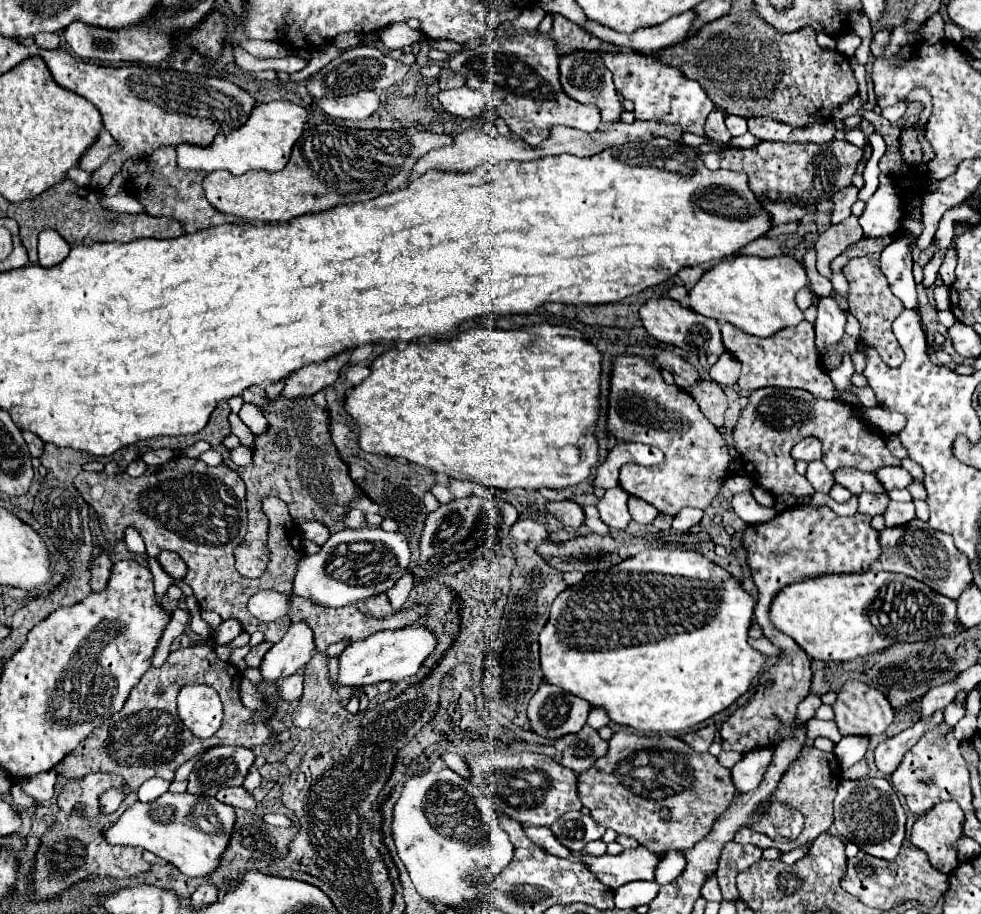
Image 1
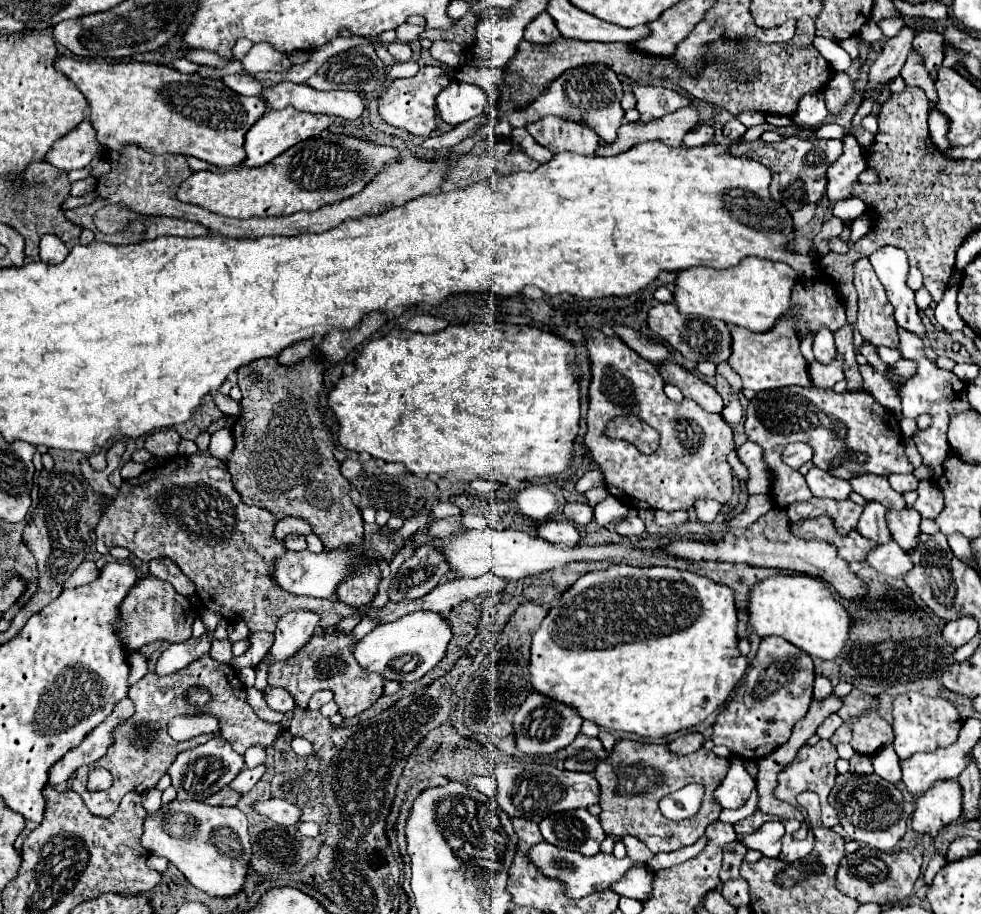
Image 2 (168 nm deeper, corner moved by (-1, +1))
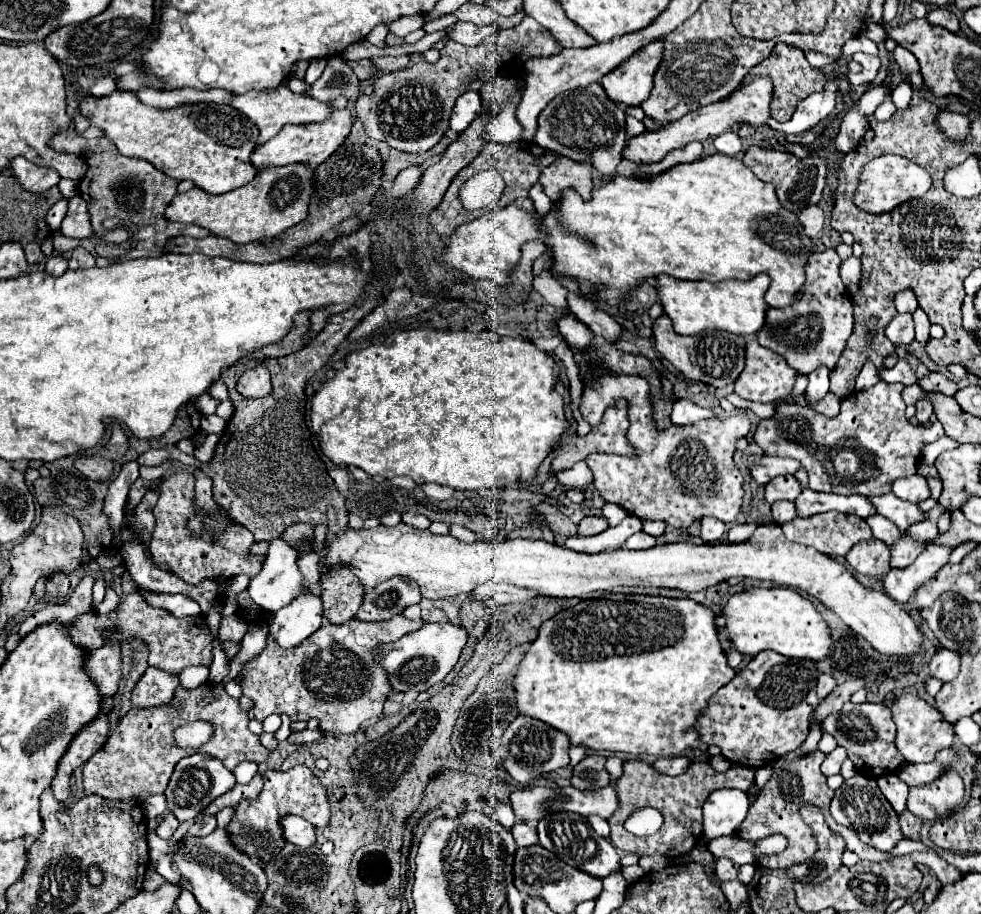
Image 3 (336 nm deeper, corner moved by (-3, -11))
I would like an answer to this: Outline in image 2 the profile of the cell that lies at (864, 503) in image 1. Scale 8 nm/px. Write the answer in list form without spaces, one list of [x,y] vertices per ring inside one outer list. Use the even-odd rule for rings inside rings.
[[[868,502],[864,506],[864,512],[860,516],[860,522],[858,522],[856,530],[868,540],[872,540],[876,544],[884,544],[884,542],[890,540],[890,530],[886,526],[884,516],[886,516],[886,508],[882,504]]]

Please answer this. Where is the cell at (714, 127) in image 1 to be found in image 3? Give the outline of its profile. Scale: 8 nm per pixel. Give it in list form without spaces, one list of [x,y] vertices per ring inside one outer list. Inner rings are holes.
[[[690,142],[688,146],[680,148],[680,150],[674,150],[670,152],[662,162],[656,162],[654,166],[642,166],[638,170],[640,176],[652,176],[652,174],[658,174],[658,172],[664,172],[676,164],[686,164],[686,162],[696,162],[700,156],[702,156],[702,144],[700,142]]]

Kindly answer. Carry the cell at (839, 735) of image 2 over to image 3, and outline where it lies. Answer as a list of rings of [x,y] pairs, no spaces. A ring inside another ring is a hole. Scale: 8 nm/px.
[[[836,746],[836,748],[826,756],[826,760],[824,760],[824,764],[822,764],[822,772],[824,772],[826,776],[838,774],[840,768],[842,768],[842,762],[844,762],[846,758],[848,758],[846,750],[844,750],[842,746]]]

